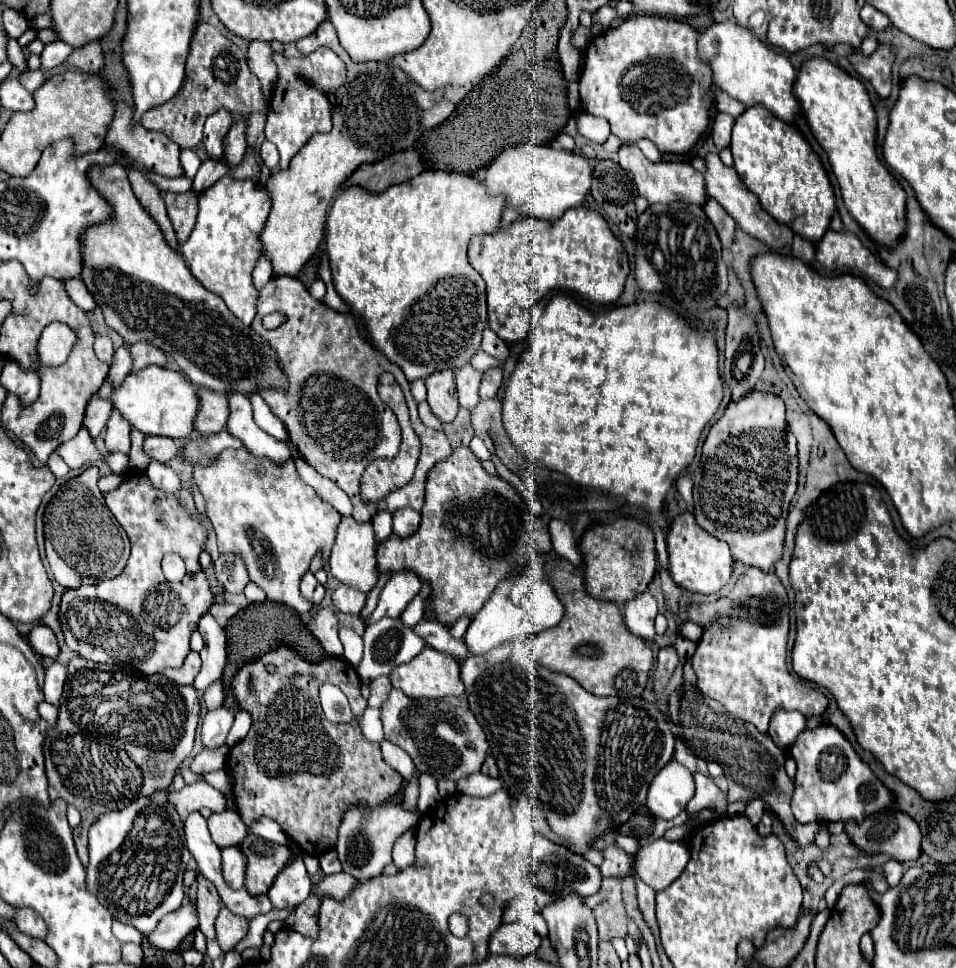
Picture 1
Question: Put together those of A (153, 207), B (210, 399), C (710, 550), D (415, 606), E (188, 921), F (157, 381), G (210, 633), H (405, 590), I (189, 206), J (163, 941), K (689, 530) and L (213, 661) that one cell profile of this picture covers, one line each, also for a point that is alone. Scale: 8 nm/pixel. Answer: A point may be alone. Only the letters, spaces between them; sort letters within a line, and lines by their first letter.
A
B
C K
D
E J
F
G L
H
I

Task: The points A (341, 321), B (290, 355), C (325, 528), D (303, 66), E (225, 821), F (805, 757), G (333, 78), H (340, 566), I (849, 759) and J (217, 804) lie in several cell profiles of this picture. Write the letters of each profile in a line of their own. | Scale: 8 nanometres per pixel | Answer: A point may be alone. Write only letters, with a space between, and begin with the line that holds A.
A B
C
D G
E
F I
H
J

